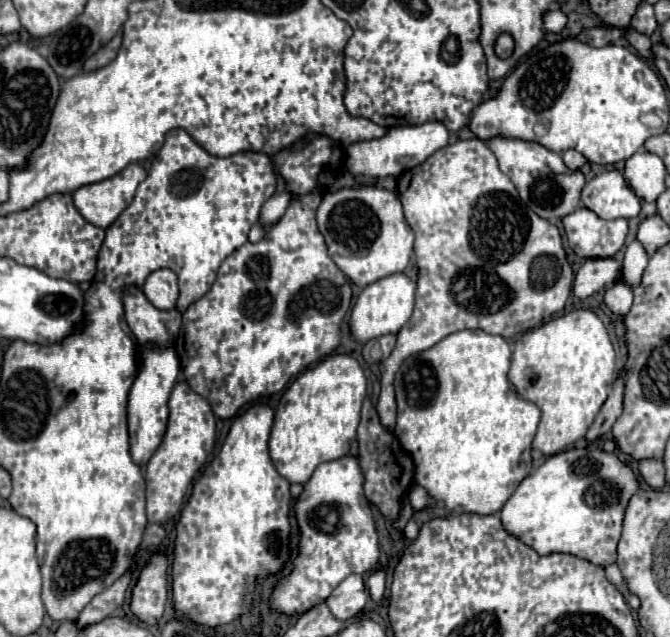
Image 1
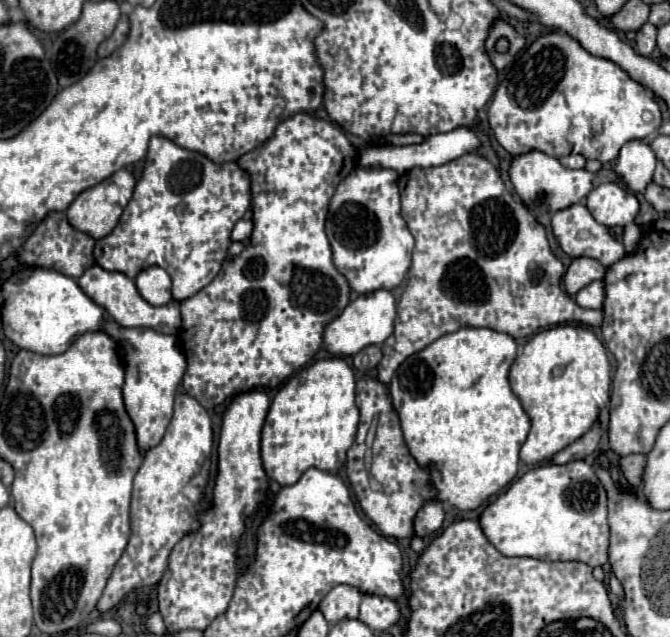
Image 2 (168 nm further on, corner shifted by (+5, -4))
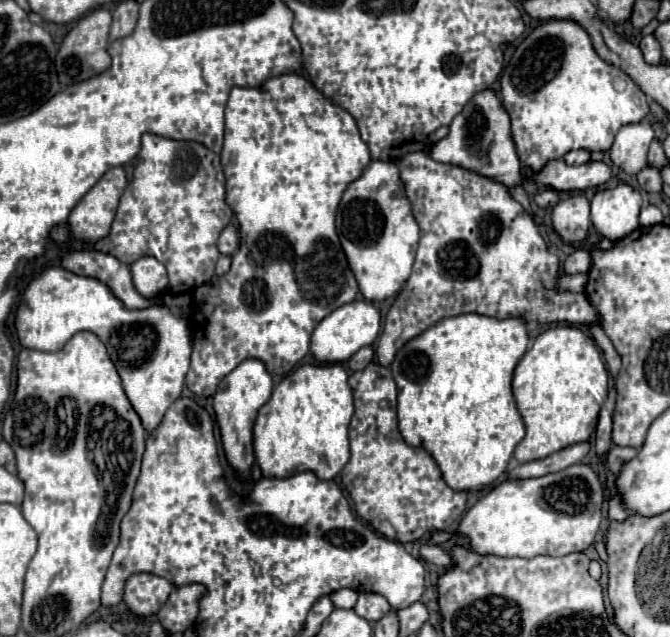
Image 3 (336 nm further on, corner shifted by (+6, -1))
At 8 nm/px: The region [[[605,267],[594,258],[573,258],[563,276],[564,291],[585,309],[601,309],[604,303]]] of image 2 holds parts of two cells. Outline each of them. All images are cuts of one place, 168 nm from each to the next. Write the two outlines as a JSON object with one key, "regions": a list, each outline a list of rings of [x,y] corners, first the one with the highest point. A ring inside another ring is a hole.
{"regions":[[[[587,257],[573,258],[563,276],[564,291],[567,295],[576,297],[580,289],[590,282],[603,281],[604,276],[605,267],[598,260]]],[[[597,280],[590,282],[589,285],[584,286],[573,297],[573,301],[577,302],[579,306],[585,309],[601,309],[604,303],[604,284],[603,281]]]]}

